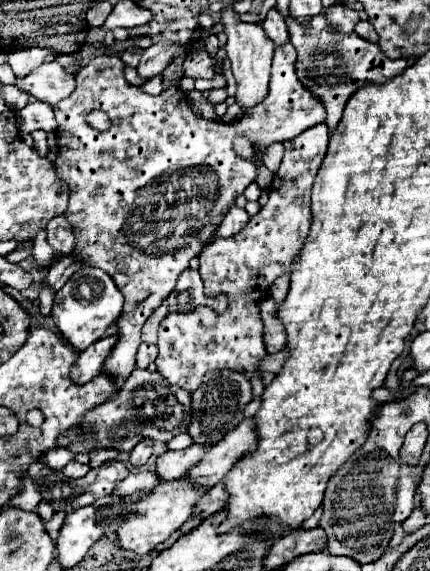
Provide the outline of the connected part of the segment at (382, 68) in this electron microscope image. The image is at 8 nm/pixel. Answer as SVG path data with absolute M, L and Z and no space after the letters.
M314 16L308 26L296 24L296 20L286 20L290 42L294 44L298 52L296 60L296 74L300 76L300 82L306 88L312 88L320 100L324 100L326 106L326 124L330 130L336 128L340 122L344 104L360 84L366 84L366 80L372 82L384 82L388 76L396 76L396 72L402 72L402 68L408 68L408 64L414 64L414 58L408 60L390 60L382 48L376 42L370 42L366 38L360 38L356 32L336 36L336 32L328 32L328 22L324 16Z

